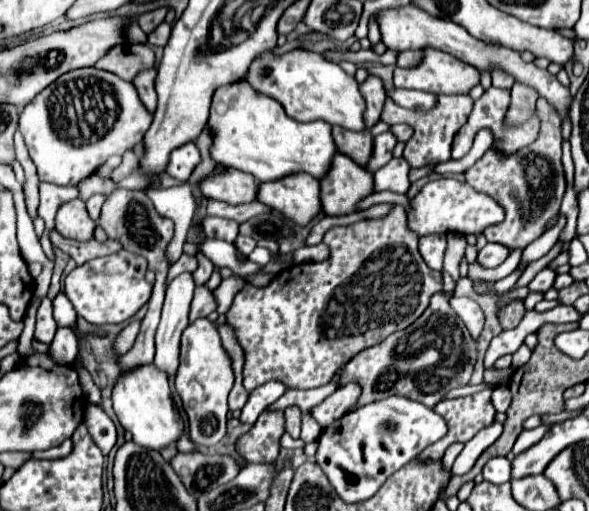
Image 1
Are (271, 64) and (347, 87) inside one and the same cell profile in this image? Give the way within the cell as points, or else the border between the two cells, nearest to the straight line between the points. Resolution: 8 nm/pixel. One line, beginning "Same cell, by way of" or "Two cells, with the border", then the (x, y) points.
Same cell, by way of (293, 77), (316, 67)

